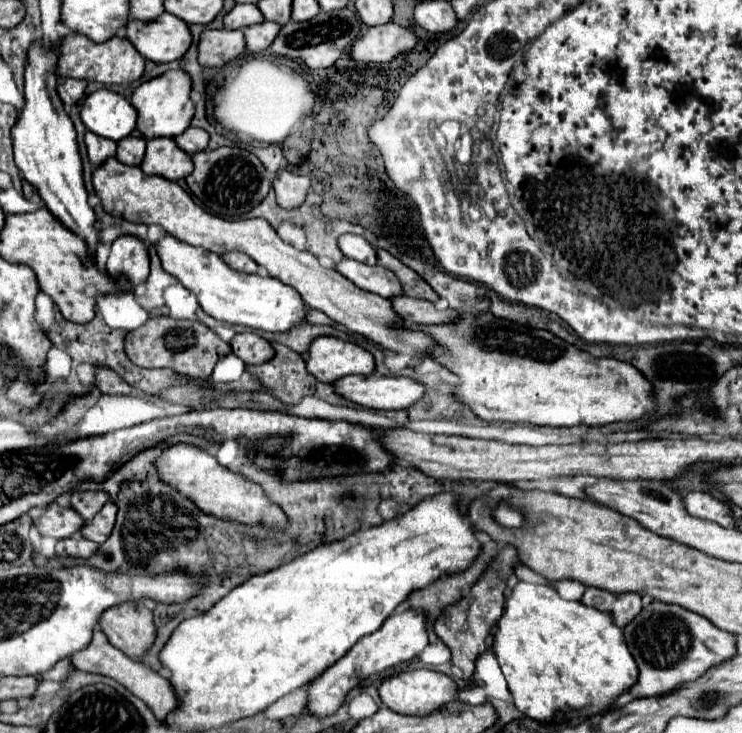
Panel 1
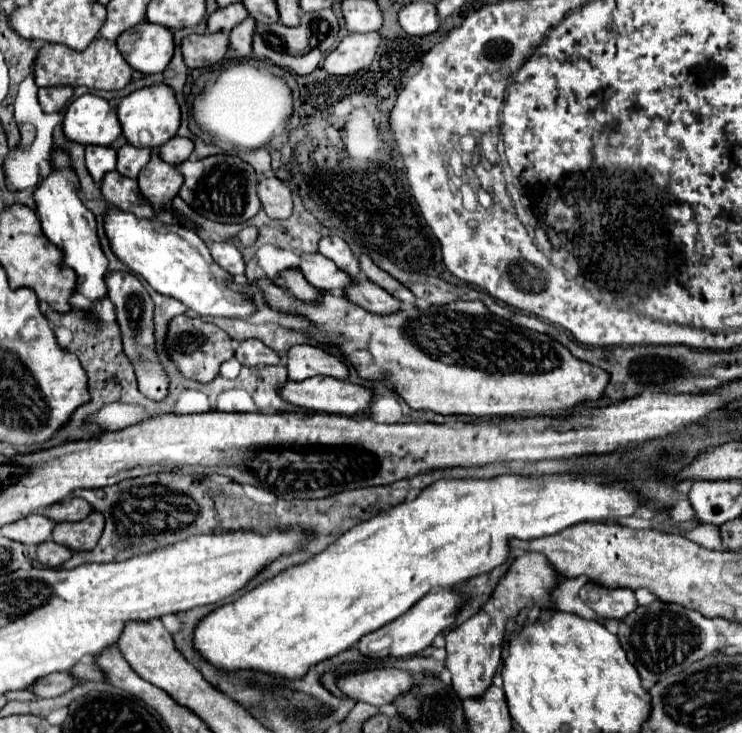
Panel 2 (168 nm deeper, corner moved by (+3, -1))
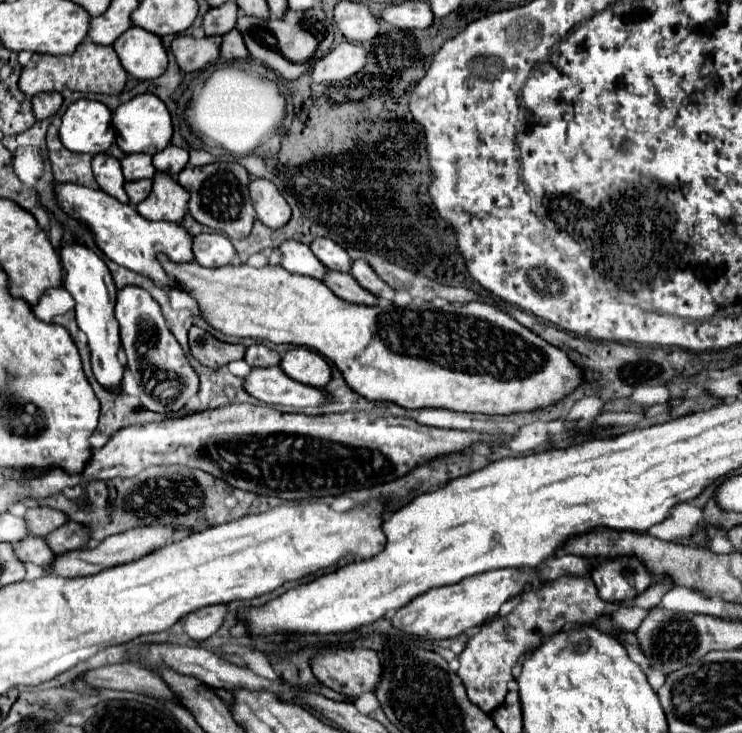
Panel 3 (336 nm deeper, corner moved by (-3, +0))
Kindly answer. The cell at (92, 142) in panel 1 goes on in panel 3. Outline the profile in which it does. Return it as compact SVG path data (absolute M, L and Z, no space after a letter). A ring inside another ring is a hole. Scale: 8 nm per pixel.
M96 154L92 158L92 172L96 182L100 184L100 190L114 196L120 202L128 202L124 192L124 176L120 162L110 154Z

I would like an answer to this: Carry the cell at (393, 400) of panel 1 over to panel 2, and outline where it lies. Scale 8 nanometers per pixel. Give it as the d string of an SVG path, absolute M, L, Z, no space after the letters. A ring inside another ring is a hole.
M312 377L308 381L286 381L278 387L284 401L314 413L354 415L370 405L372 391L332 377Z

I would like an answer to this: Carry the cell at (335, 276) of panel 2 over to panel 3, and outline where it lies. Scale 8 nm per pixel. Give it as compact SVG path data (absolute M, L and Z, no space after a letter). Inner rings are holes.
M288 240L280 246L284 258L282 258L282 268L286 268L292 274L302 274L302 276L312 276L322 280L328 274L328 268L314 258L314 252L310 250L310 246L296 242L296 240Z

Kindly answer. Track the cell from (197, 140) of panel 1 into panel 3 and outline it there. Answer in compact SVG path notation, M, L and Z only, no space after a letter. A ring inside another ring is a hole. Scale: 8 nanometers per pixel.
M166 146L162 152L152 156L156 170L162 172L170 172L172 176L176 176L186 164L188 164L188 150L180 148L180 146Z

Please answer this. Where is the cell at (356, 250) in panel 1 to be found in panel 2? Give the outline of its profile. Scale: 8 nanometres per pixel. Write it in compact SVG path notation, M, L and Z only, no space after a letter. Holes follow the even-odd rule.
M322 237L320 243L318 243L318 253L328 257L330 261L334 261L336 267L340 267L344 273L348 273L352 277L360 275L358 257L350 251L350 247L344 239L340 239L340 237Z

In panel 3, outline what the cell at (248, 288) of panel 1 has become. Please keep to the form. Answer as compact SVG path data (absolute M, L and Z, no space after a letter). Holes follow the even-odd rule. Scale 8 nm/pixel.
M58 184L56 192L58 192L58 202L64 208L64 212L68 212L70 216L74 216L90 226L98 248L112 262L116 262L132 272L138 272L142 276L148 276L152 282L156 282L168 290L176 290L178 282L164 272L164 268L156 256L166 254L172 262L194 262L192 234L182 224L166 222L166 220L160 220L160 222L146 220L138 214L138 210L132 204L122 204L102 190L92 190L92 188L78 186L78 184Z

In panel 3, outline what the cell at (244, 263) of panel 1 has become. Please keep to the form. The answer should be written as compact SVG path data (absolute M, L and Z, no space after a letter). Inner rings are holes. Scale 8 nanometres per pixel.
M198 234L194 236L196 262L208 268L228 266L236 260L236 248L224 234Z

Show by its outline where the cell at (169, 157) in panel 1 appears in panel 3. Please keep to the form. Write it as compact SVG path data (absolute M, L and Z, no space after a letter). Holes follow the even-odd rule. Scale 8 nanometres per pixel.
M156 170L152 178L152 192L136 206L136 210L148 220L180 222L186 214L188 198L190 194L184 186L180 186L170 174Z

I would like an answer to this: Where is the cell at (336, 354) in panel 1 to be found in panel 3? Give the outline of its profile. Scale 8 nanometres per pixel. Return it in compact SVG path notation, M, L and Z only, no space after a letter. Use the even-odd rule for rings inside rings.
M290 348L284 354L280 368L292 380L314 386L314 388L324 388L332 378L332 368L326 362L326 358L322 358L322 354L310 348Z

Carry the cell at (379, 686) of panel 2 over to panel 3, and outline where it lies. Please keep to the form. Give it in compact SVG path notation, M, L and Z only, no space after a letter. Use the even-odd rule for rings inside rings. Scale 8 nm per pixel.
M330 650L312 660L314 676L344 696L374 692L382 680L382 662L374 650Z

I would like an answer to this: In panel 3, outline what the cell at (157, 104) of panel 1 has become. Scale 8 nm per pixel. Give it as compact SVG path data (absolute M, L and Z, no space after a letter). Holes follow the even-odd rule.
M138 94L132 100L120 104L114 110L114 128L118 132L116 144L122 148L124 154L132 152L148 152L156 154L158 150L164 150L170 144L172 138L172 116L166 104L156 94Z

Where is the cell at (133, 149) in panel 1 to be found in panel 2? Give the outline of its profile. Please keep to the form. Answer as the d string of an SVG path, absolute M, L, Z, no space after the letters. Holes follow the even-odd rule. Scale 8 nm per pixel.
M132 145L120 147L118 149L118 167L116 167L116 171L120 175L136 179L140 169L148 163L150 153L152 153L150 149L138 149L138 147L132 147Z

